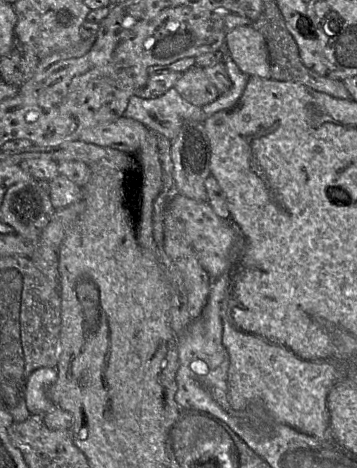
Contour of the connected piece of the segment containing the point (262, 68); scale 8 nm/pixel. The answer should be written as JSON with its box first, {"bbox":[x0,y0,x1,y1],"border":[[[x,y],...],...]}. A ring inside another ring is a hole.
{"bbox":[225,26,270,78],"border":[[[239,26],[230,31],[225,39],[225,54],[249,78],[270,78],[266,41],[253,26]]]}

